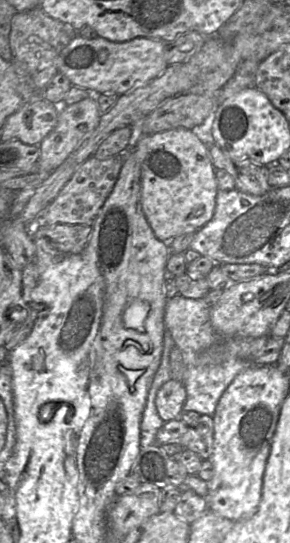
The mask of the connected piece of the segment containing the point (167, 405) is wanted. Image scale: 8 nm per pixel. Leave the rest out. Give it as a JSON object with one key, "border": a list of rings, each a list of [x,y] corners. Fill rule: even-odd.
{"border":[[[170,379],[158,390],[155,405],[160,418],[164,422],[178,419],[183,411],[187,394],[184,384]]]}

